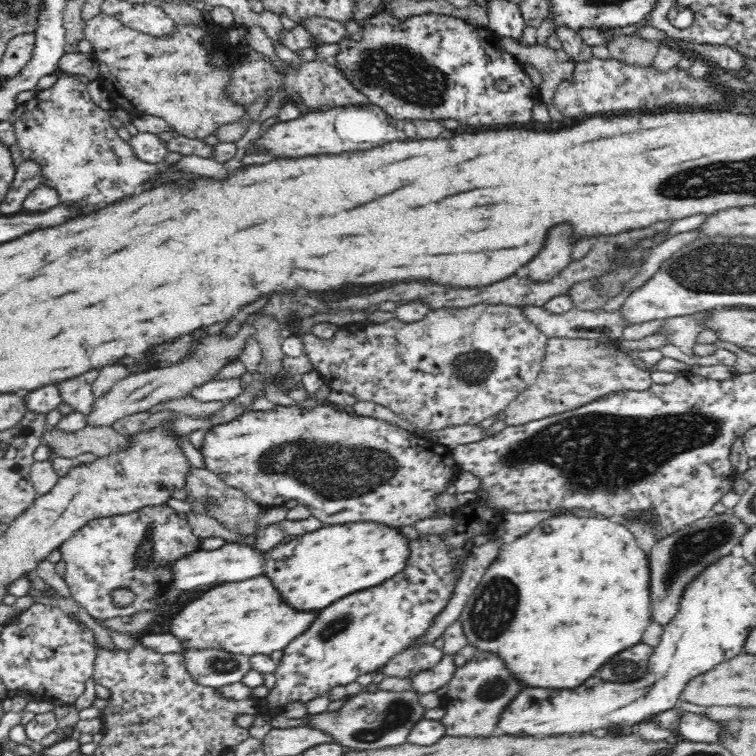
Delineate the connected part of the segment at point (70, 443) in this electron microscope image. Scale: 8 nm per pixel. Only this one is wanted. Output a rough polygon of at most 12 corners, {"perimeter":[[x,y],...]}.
{"perimeter":[[112,426],[43,434],[62,458],[126,452],[132,437]]}

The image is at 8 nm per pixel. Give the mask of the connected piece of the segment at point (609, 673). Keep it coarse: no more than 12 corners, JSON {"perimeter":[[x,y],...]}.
{"perimeter":[[638,643],[600,666],[608,682],[634,682],[648,668],[653,648]]}

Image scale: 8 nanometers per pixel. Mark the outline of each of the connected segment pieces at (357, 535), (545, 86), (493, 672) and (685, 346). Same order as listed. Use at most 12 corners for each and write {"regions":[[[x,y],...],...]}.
{"regions":[[[325,525],[264,553],[294,610],[322,610],[404,570],[408,539]],[[501,37],[502,48],[538,70],[541,102],[573,80],[576,62],[564,50],[520,45]],[[490,652],[456,669],[441,723],[490,736],[520,686]],[[718,308],[667,318],[659,332],[693,355],[697,336]]]}

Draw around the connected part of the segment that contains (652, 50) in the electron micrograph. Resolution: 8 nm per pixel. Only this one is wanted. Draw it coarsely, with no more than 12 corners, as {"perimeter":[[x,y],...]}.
{"perimeter":[[620,36],[608,42],[611,58],[650,67],[658,41]]}

